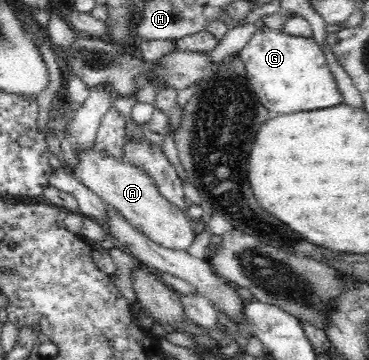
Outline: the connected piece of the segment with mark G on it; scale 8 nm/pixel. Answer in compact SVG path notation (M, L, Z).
M266 26L257 29L240 51L246 75L259 102L279 115L323 110L343 103L323 50L313 38L289 36Z

